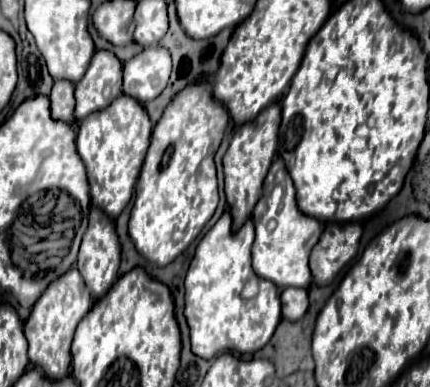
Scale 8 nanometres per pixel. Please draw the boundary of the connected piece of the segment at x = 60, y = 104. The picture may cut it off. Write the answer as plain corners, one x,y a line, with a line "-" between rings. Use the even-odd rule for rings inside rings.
57,80
51,90
51,114
57,120
63,120
67,124
75,122
75,96
73,96
75,84
69,80

